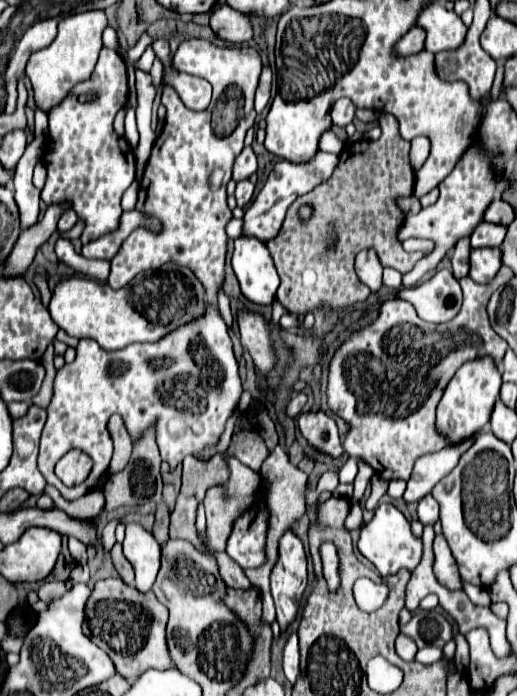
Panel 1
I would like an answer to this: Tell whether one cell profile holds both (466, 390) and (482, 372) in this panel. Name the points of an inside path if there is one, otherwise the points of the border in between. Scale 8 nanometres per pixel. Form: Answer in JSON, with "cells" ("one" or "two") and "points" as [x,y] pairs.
{"cells":"one","points":[[477,385]]}

